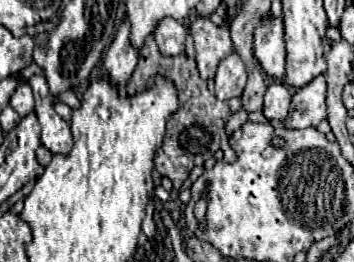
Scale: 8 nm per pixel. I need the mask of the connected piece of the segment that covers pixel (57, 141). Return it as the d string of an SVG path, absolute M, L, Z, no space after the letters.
M32 76L28 84L34 90L34 100L36 100L36 116L42 126L42 144L52 152L52 154L62 154L68 156L72 148L72 134L70 134L70 124L64 122L56 112L54 104L48 94L48 84L42 76Z

